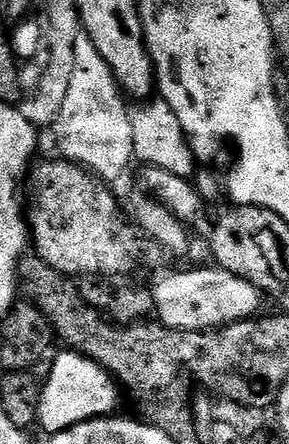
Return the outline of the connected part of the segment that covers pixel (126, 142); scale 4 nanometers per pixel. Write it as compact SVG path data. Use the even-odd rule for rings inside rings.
M77 43L72 65L74 74L70 78L70 91L66 94L66 102L62 102L62 110L54 125L59 155L87 168L101 180L113 182L119 178L120 172L127 170L128 156L130 160L129 105L112 76L110 66L106 66L94 45Z

